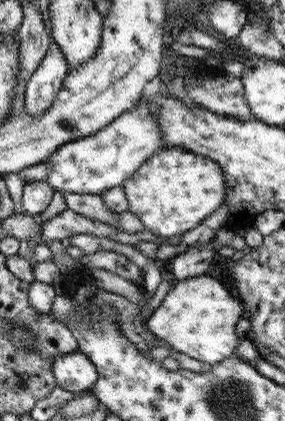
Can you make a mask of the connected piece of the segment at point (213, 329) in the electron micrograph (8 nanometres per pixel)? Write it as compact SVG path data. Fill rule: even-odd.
M202 274L181 281L173 280L173 286L163 297L159 306L152 311L146 325L151 334L165 341L167 347L211 366L223 361L226 357L235 355L235 347L239 339L235 334L235 323L242 317L242 313L242 303L232 294L231 289L227 289L221 281Z

